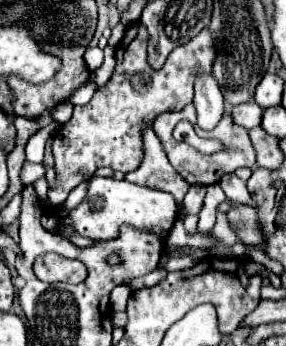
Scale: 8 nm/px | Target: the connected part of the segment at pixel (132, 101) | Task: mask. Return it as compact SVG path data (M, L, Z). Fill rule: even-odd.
M142 24L128 26L116 48L116 68L108 84L98 88L86 106L74 106L72 118L56 130L52 140L56 182L48 188L46 202L50 202L50 206L46 206L46 212L54 214L54 210L66 202L68 194L84 180L90 180L102 166L124 174L136 170L142 162L142 122L154 120L162 112L178 112L190 104L196 74L210 72L216 58L214 38L206 28L188 44L178 46L162 70L152 70L146 64L146 46L146 28L142 28Z

